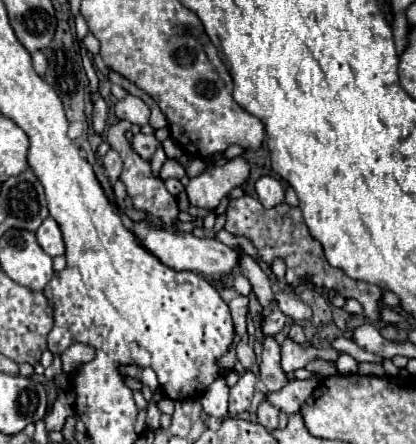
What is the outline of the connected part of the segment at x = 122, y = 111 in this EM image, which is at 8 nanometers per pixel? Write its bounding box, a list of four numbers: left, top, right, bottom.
[114,94,150,126]

